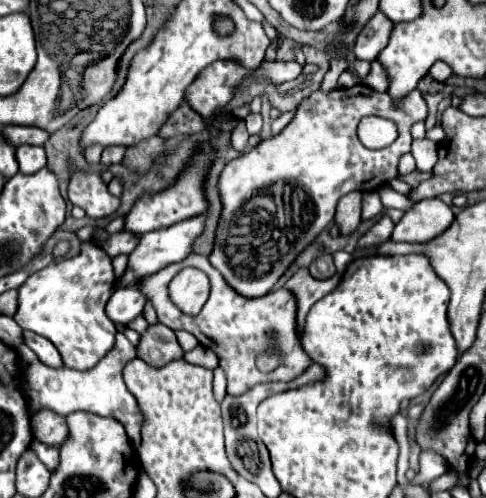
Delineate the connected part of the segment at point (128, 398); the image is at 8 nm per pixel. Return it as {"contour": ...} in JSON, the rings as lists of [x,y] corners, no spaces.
{"contour":[[[124,333],[116,335],[116,345],[112,347],[112,351],[90,371],[74,371],[68,367],[60,367],[60,369],[46,367],[44,363],[38,361],[38,357],[28,347],[26,349],[22,347],[18,355],[30,363],[26,373],[22,375],[22,393],[28,405],[32,405],[32,415],[40,407],[48,407],[52,411],[58,411],[60,415],[70,415],[74,411],[88,411],[88,413],[96,413],[102,417],[114,417],[124,425],[132,445],[134,447],[140,445],[142,415],[140,415],[134,395],[126,389],[122,381],[122,369],[128,361],[136,357],[136,347],[124,337]]]}

